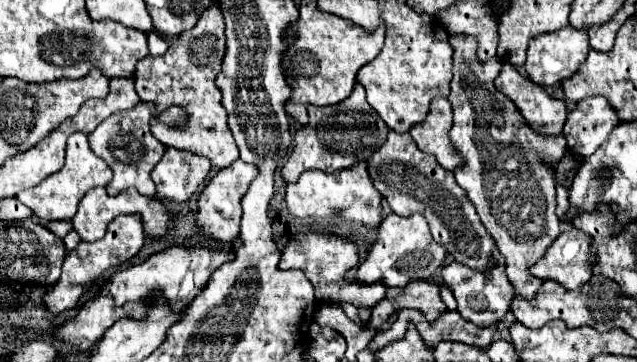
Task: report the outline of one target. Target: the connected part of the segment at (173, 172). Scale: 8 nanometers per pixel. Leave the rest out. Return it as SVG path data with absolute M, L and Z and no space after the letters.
M168 147L162 161L152 169L152 181L156 183L158 197L184 203L198 193L200 185L208 177L208 171L208 159Z

